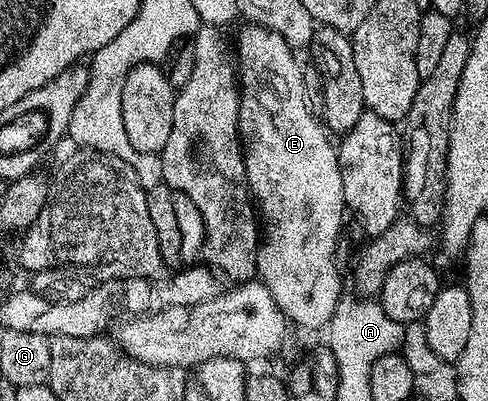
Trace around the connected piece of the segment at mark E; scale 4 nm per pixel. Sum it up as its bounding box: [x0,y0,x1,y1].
[236,26,346,331]

